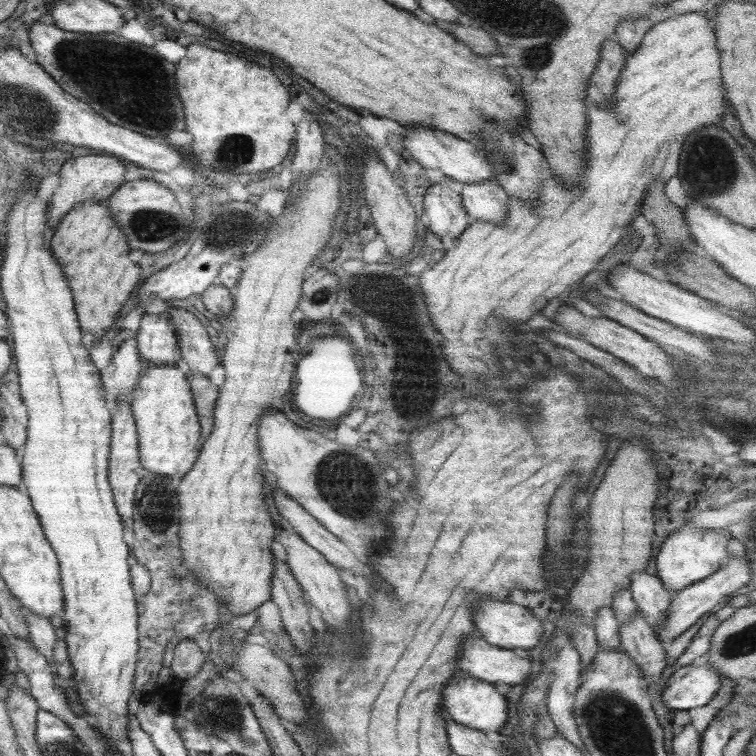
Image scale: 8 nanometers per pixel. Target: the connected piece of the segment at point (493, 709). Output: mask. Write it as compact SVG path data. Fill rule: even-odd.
M455 675L455 682L443 688L443 708L447 710L447 717L453 722L477 731L484 731L487 735L496 736L499 728L507 720L507 703L505 697L495 689L494 685L474 679L461 678Z

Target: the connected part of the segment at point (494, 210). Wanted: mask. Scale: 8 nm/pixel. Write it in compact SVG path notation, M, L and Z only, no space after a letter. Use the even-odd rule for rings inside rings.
M496 181L462 184L460 201L471 221L498 225L506 215L508 194Z

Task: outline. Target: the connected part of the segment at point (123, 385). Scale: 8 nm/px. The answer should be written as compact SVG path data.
M125 339L113 353L107 368L100 373L100 381L108 402L117 397L130 397L140 372L136 340Z

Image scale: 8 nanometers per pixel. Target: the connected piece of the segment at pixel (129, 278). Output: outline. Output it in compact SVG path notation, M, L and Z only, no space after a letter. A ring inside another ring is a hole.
M106 202L76 204L54 228L49 248L71 288L69 293L73 296L81 332L99 340L105 331L117 329L117 312L127 302L141 274L139 266L129 260L129 245L113 222Z

